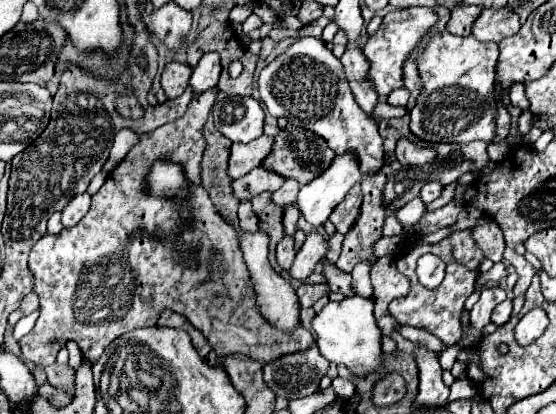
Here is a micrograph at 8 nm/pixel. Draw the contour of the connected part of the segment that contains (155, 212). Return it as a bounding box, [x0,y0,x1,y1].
[20,89,314,365]

